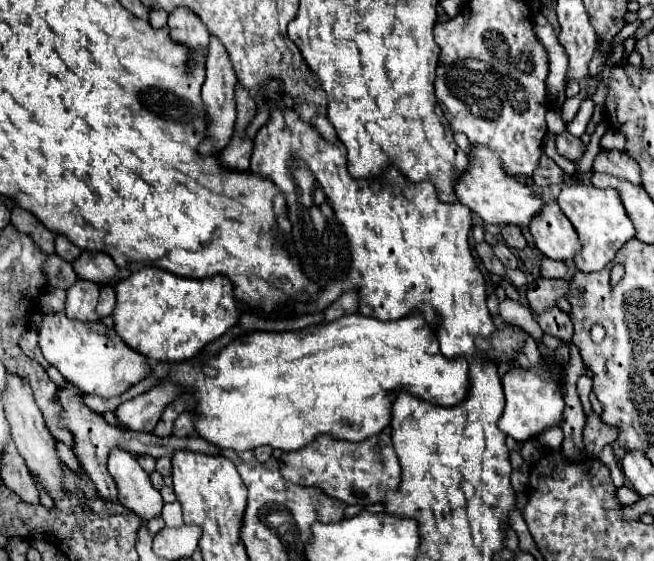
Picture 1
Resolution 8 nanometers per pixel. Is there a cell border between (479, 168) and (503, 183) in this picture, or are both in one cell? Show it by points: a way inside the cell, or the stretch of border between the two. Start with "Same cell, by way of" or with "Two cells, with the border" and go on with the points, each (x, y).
Same cell, by way of (482, 175), (500, 186)

